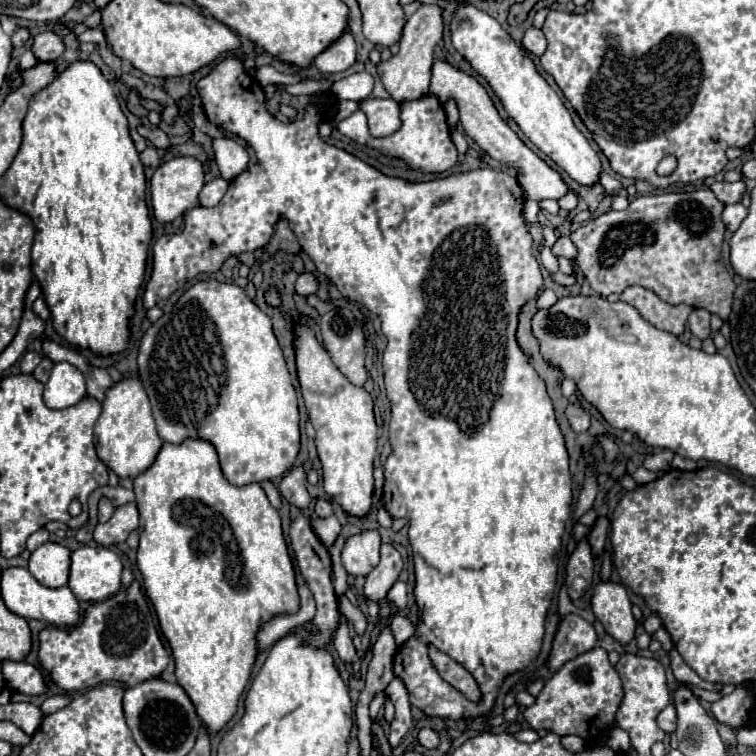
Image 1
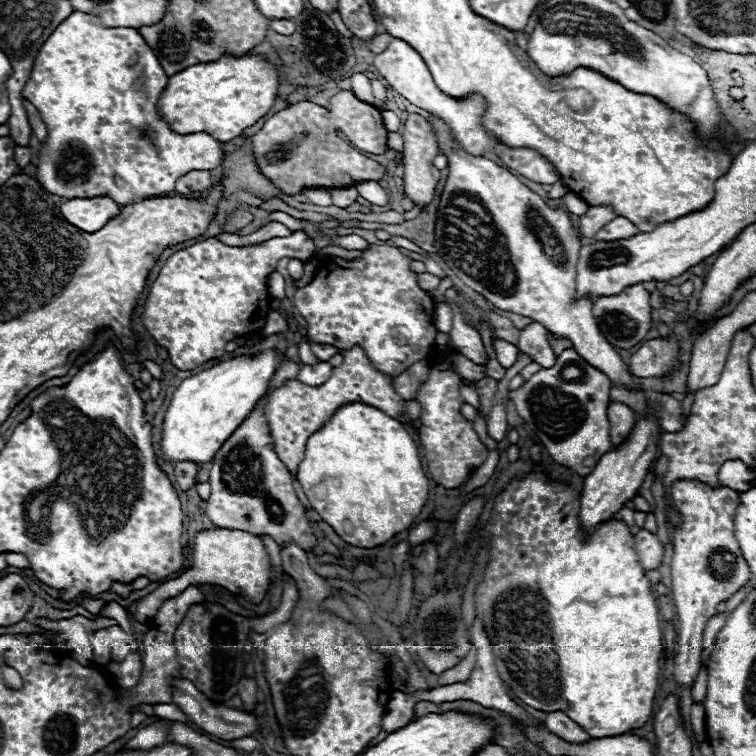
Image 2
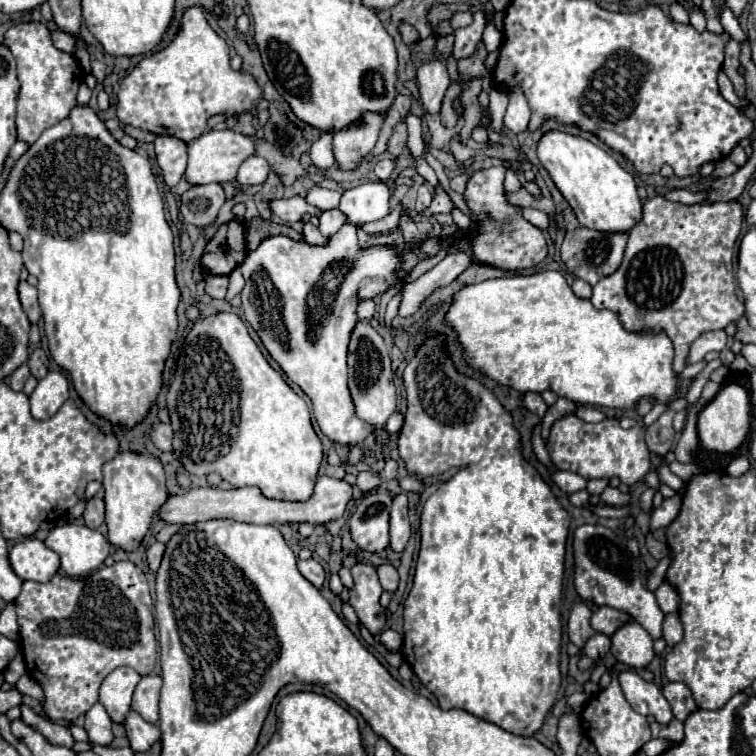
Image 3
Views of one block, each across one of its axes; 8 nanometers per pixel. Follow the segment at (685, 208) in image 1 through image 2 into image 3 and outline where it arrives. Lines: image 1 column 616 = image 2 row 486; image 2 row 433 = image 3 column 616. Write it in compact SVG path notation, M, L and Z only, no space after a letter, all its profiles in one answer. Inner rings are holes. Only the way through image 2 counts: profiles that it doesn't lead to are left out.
M590 228L566 230L564 242L560 248L560 256L562 256L562 262L566 264L566 268L576 278L594 286L600 278L610 276L612 272L618 270L624 248L626 248L626 240L628 240L628 234L608 234L608 232L598 232L598 230L590 230Z

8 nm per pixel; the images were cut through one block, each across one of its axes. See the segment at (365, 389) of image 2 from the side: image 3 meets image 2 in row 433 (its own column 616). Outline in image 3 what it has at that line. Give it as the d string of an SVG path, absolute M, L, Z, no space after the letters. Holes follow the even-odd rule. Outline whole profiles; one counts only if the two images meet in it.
M654 196L644 202L644 218L628 234L628 244L620 268L604 276L596 286L590 302L600 310L612 310L620 316L628 332L664 332L674 344L674 372L686 368L686 356L692 340L710 330L726 328L732 320L740 320L744 304L736 296L736 278L732 266L734 244L742 230L742 204L728 202L700 202L694 206L670 202L664 196Z

